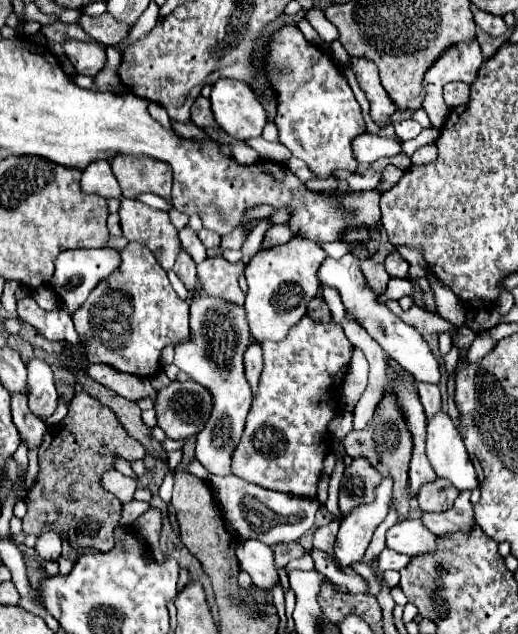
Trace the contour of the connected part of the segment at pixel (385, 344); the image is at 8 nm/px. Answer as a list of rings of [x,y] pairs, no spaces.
[[[349,253],[341,259],[331,259],[327,257],[319,269],[319,279],[323,285],[331,285],[335,289],[339,289],[343,305],[355,313],[357,321],[363,323],[365,331],[383,347],[383,351],[393,357],[405,371],[409,371],[413,375],[413,379],[417,383],[439,383],[441,379],[441,371],[439,371],[439,363],[433,357],[429,345],[425,343],[425,339],[407,323],[403,323],[397,315],[393,315],[383,303],[377,303],[377,295],[365,285],[365,277],[359,269],[359,257],[355,253]]]

